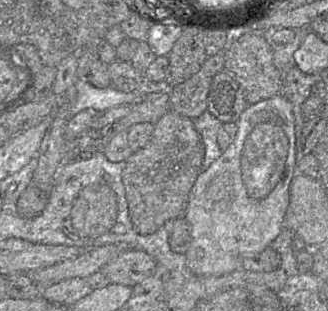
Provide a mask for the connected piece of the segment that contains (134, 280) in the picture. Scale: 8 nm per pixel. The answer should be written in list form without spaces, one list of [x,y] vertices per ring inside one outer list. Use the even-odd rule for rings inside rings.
[[[125,249],[100,272],[112,284],[134,287],[156,272],[156,262],[145,251]]]

